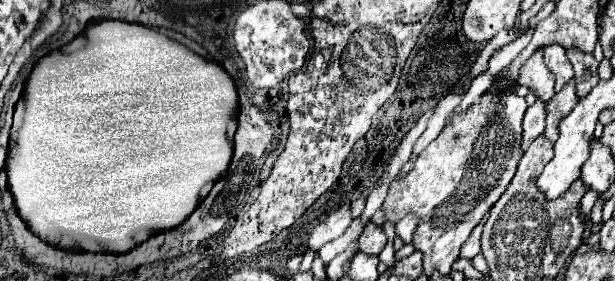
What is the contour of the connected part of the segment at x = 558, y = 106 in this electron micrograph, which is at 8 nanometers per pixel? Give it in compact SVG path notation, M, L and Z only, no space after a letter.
M570 81L562 91L558 91L552 101L546 105L546 131L544 131L544 137L554 143L556 137L558 137L558 123L576 107L578 103L578 97L576 97L576 87L574 87L574 81Z

